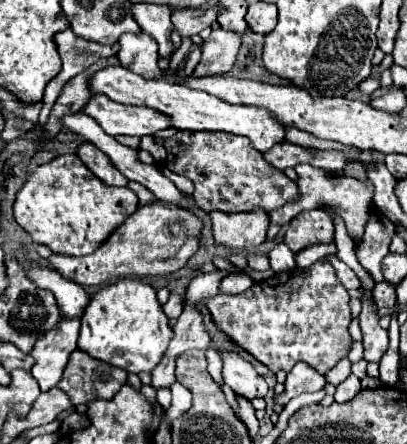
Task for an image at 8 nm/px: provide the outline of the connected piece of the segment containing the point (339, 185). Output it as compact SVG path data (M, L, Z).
M310 164L296 166L296 172L298 172L298 188L300 188L302 198L298 198L298 202L294 202L294 204L298 204L300 210L312 210L312 208L326 206L346 220L346 228L352 238L360 238L364 234L364 226L368 222L368 208L372 206L370 182L364 184L356 178L346 176L344 172L340 172L338 176L328 176L324 170L314 168Z

